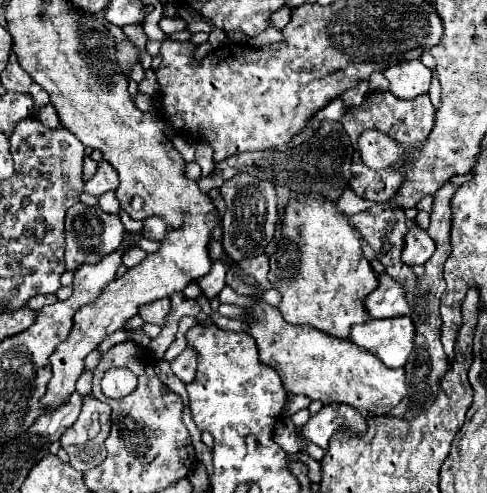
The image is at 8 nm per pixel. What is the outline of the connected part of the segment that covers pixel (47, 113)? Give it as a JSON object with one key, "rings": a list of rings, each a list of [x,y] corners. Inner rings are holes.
{"rings":[[[51,104],[43,106],[43,108],[35,114],[35,118],[37,118],[37,120],[41,120],[41,122],[43,122],[45,126],[49,126],[49,128],[57,128],[57,126],[61,126],[59,116],[57,116],[57,112],[55,112],[55,108],[53,108]]]}

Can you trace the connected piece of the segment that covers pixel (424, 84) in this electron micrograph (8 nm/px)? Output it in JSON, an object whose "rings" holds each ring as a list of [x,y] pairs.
{"rings":[[[411,60],[405,64],[395,64],[387,68],[385,78],[389,80],[389,90],[397,98],[415,98],[429,92],[431,70],[421,60]]]}

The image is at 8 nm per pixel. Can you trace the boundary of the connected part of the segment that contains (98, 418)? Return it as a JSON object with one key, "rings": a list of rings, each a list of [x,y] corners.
{"rings":[[[95,396],[83,398],[83,408],[73,426],[61,436],[61,446],[69,456],[69,464],[79,472],[87,472],[105,460],[105,438],[111,428],[111,408]]]}

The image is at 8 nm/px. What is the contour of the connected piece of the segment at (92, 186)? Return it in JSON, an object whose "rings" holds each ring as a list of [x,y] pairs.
{"rings":[[[99,162],[97,174],[85,184],[85,192],[99,198],[101,194],[105,194],[109,190],[117,190],[117,184],[119,184],[119,178],[117,178],[117,172],[113,170],[113,166],[109,162]]]}

